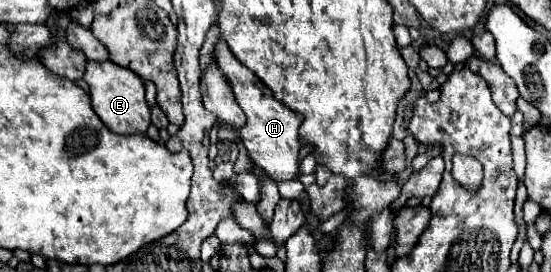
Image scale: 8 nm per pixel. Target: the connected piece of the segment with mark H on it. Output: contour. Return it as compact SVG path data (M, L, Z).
M223 39L215 43L215 61L217 61L217 67L223 71L223 75L227 77L239 107L247 115L247 123L241 129L241 139L243 139L245 149L249 151L249 157L255 161L257 167L265 169L277 181L295 179L299 175L297 157L299 157L301 145L299 145L297 131L301 125L301 117L289 111L283 103L279 103L273 97L273 93L257 79L257 75L237 61L237 57L231 53L231 49L227 47Z

